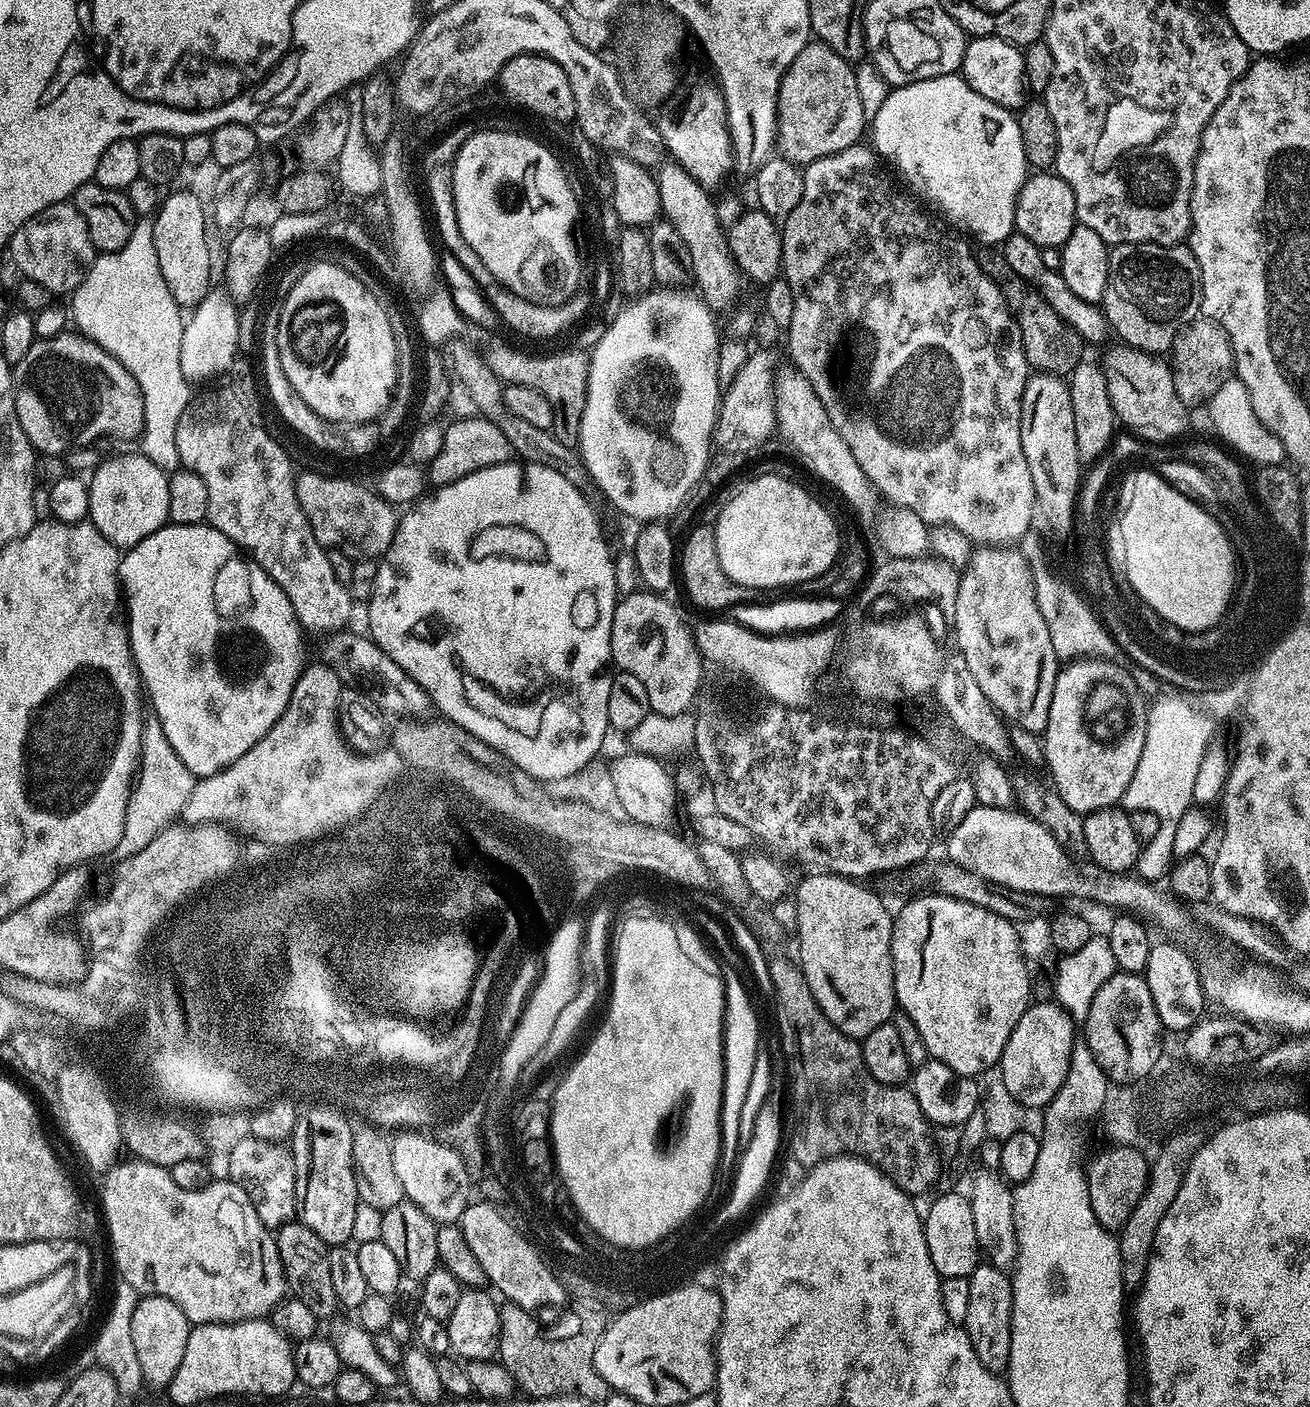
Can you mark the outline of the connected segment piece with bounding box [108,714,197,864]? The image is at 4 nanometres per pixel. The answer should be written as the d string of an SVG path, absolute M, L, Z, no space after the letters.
M154 714L149 715L144 725L138 777L128 803L122 838L118 838L118 846L114 846L114 850L109 852L109 861L117 864L122 860L129 860L131 856L138 854L138 850L146 850L146 846L150 846L150 842L158 838L160 831L169 827L183 813L186 798L190 798L190 790L194 790L196 782L197 777L186 770L182 758L174 754L174 746L170 746L160 719Z

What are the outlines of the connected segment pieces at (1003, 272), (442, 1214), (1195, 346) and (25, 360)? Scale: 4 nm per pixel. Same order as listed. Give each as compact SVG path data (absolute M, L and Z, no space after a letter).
M992 246L981 247L977 253L977 260L981 270L1000 287L1000 293L1004 296L1010 314L1018 322L1029 369L1040 374L1055 374L1061 378L1071 374L1082 362L1080 355L1086 348L1086 344L1076 344L1079 336L1072 336L1072 327L1062 318L1058 318L1058 314L1054 314L1050 302L1042 298L1037 288L1031 288L1021 276L1010 270L1010 262L1006 262L1003 251Z
M404 1130L392 1140L394 1170L402 1181L405 1197L437 1226L455 1224L466 1211L470 1199L465 1195L467 1174L460 1162L445 1148L422 1141L416 1130Z
M1193 322L1182 325L1170 349L1170 367L1174 378L1174 390L1182 398L1182 402L1189 406L1195 406L1196 403L1200 403L1200 406L1207 405L1210 394L1216 392L1218 386L1222 386L1222 382L1229 380L1234 372L1232 343L1230 338L1224 333L1224 329L1219 324L1211 322L1200 323Z
M65 330L45 340L37 338L30 346L30 350L26 350L24 357L14 366L12 389L14 390L14 402L16 403L18 422L26 434L26 438L32 444L33 449L40 454L43 454L43 452L64 454L69 449L92 446L95 445L97 440L113 438L112 436L117 436L120 440L135 441L144 430L144 399L142 398L142 390L138 386L138 382L130 374L130 370L126 370L126 366L122 366L122 362L118 362L115 356L110 355L105 348L98 346L88 336L81 336L79 331L76 330Z

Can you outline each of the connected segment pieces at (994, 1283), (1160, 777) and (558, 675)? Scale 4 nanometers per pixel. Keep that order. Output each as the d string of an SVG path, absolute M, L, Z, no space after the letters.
M981 1262L968 1281L970 1302L962 1327L970 1338L970 1346L974 1346L974 1354L978 1354L978 1362L982 1362L986 1370L997 1374L1007 1373L1012 1333L1012 1282L1009 1273L992 1263Z
M1168 694L1165 700L1148 708L1146 746L1142 746L1142 758L1138 758L1138 770L1134 770L1134 778L1130 778L1130 786L1124 791L1123 803L1131 811L1152 811L1160 820L1165 841L1172 841L1178 818L1193 803L1199 763L1214 740L1208 720L1201 709L1193 711L1178 702L1175 694Z
M509 462L499 464L498 466L490 466L478 470L474 474L466 474L466 478L458 478L458 482L450 482L449 484L441 484L435 490L429 491L420 497L415 504L407 509L408 512L399 517L396 525L396 536L393 539L383 556L379 557L376 566L376 581L374 582L374 590L372 597L366 601L368 608L368 628L370 639L373 640L381 648L386 655L394 658L394 662L398 662L398 666L402 666L402 670L406 670L406 674L410 674L410 678L414 678L414 682L418 682L418 686L424 688L429 701L437 708L439 715L443 719L452 721L453 724L462 726L462 730L466 730L470 734L474 734L482 742L490 745L495 752L499 752L503 759L508 763L514 763L516 767L521 767L526 775L532 775L536 779L560 779L572 775L573 771L587 764L593 763L597 759L596 756L600 752L600 747L604 744L604 735L609 735L608 715L606 714L606 706L610 703L610 682L612 676L609 673L600 672L604 667L609 667L612 651L610 650L610 630L614 622L614 610L616 609L616 601L618 599L618 591L616 592L616 578L618 571L614 563L614 552L610 547L609 541L606 539L606 532L600 529L600 520L596 517L596 512L592 509L593 501L583 497L578 489L570 484L558 473L551 469L550 466L525 463L525 462Z

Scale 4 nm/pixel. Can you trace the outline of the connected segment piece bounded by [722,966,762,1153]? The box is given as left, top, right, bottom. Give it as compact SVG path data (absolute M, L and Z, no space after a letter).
M728 966L729 998L725 1001L724 1011L728 1014L728 1045L724 1047L724 1093L722 1102L725 1107L725 1143L732 1153L734 1138L739 1138L739 1123L742 1106L745 1105L747 1090L750 1089L750 1078L753 1077L755 1058L762 1045L760 1039L760 1020L756 1017L756 1008L740 981L740 972Z

